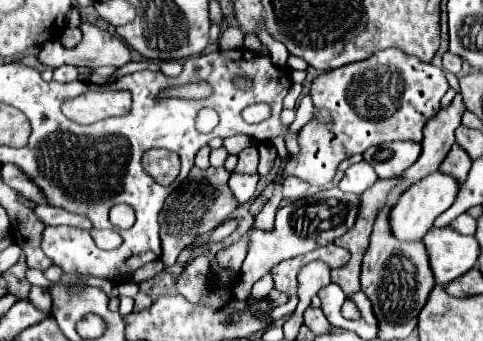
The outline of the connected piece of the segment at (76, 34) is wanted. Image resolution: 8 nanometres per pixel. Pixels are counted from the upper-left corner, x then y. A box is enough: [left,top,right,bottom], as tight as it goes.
[60,28,82,48]

